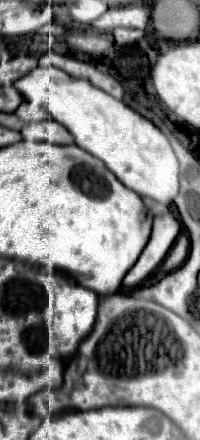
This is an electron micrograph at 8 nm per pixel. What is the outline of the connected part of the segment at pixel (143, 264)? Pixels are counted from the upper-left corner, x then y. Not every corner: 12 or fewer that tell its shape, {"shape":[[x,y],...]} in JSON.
{"shape":[[168,212],[154,218],[152,236],[138,262],[124,276],[136,288],[166,258],[180,234]]}

